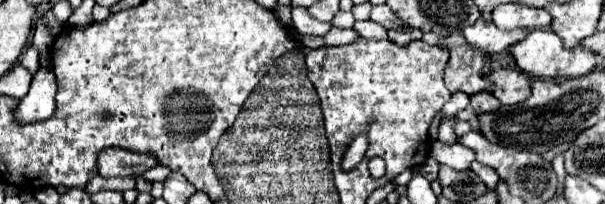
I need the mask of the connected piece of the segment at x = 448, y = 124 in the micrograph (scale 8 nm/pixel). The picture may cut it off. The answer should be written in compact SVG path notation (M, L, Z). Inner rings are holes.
M444 117L444 121L440 123L440 135L438 135L438 141L442 143L452 143L456 141L456 133L454 133L454 121L456 117Z

